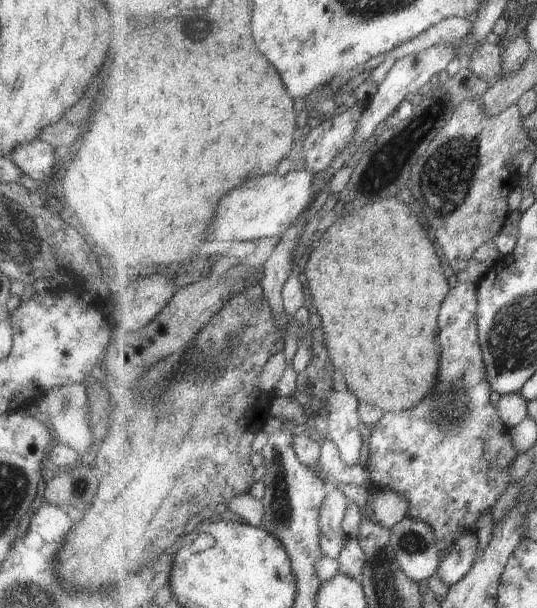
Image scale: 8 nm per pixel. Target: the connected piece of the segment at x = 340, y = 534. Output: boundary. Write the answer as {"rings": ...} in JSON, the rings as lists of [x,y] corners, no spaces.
{"rings":[[[330,488],[321,506],[321,552],[334,560],[340,559],[340,553],[348,540],[343,530],[343,520],[350,503],[350,499],[341,490]]]}

